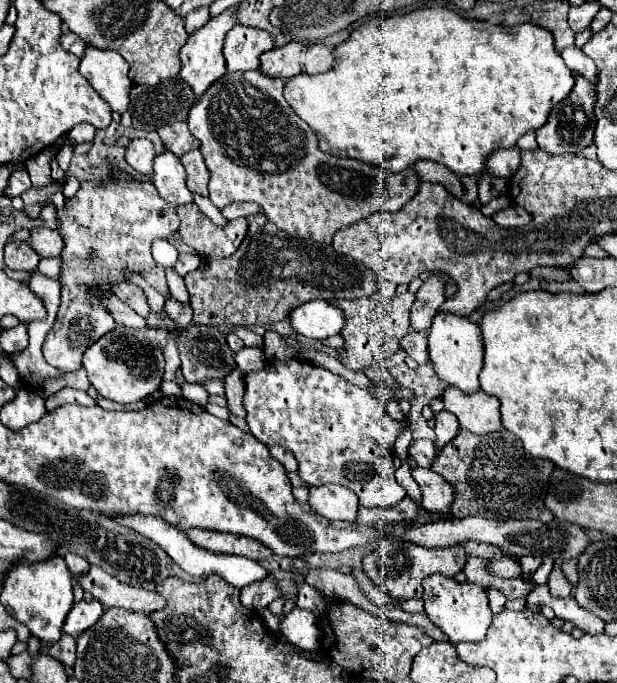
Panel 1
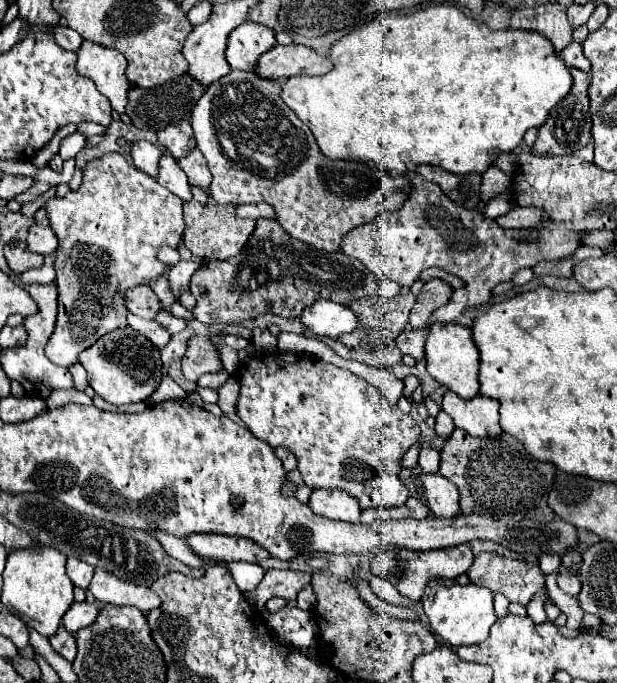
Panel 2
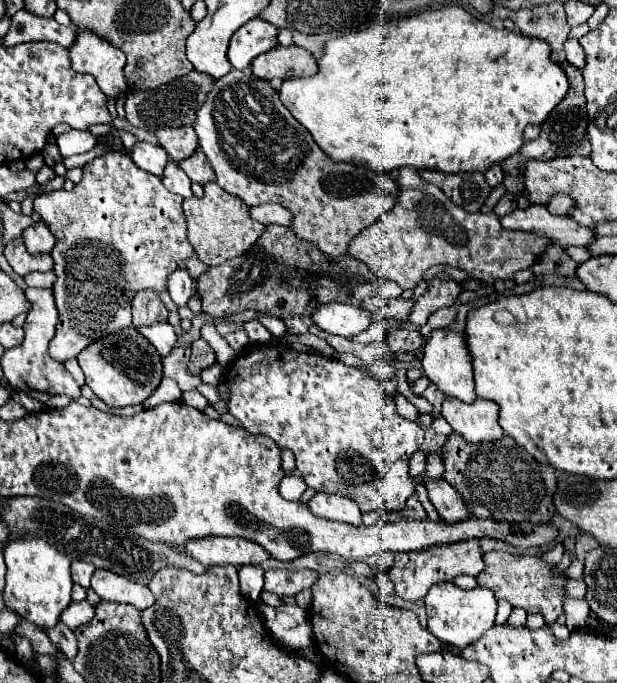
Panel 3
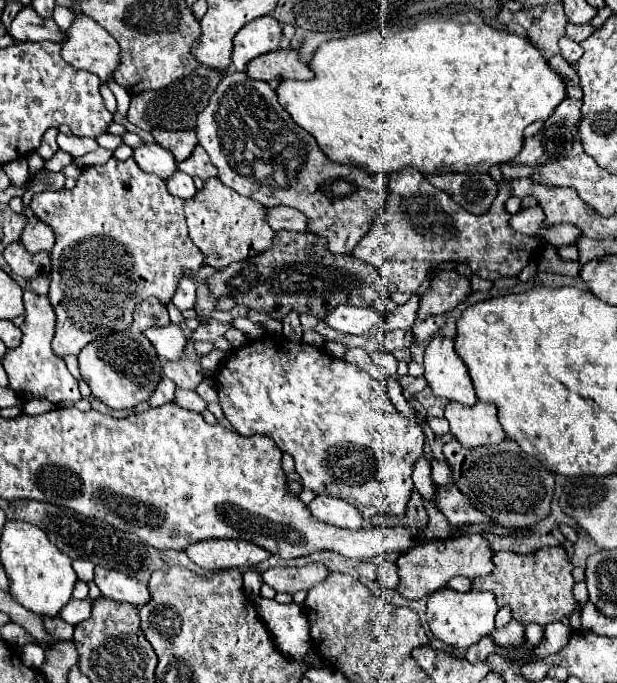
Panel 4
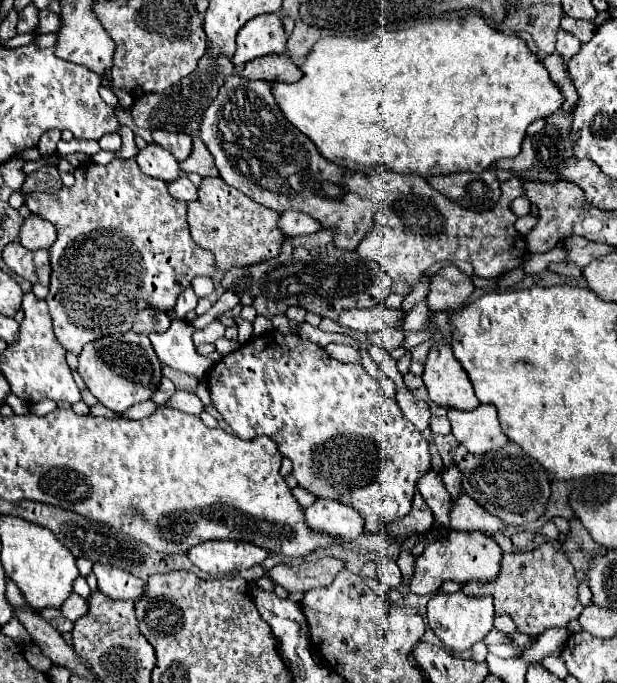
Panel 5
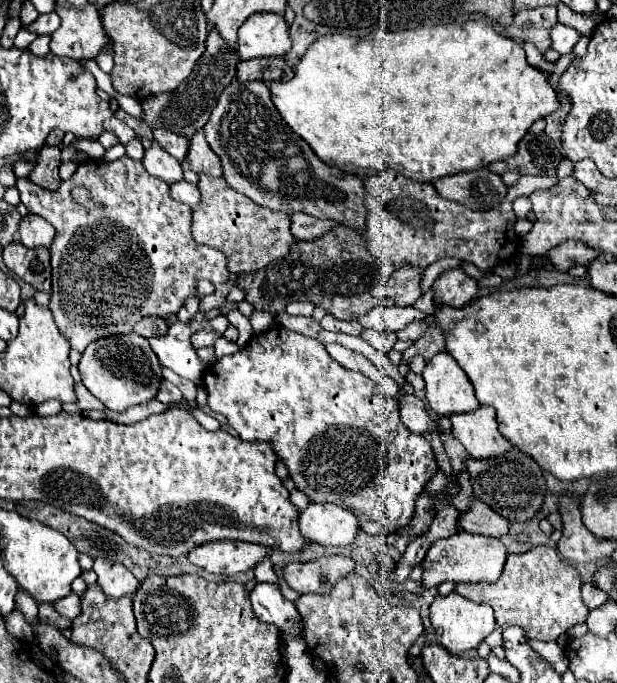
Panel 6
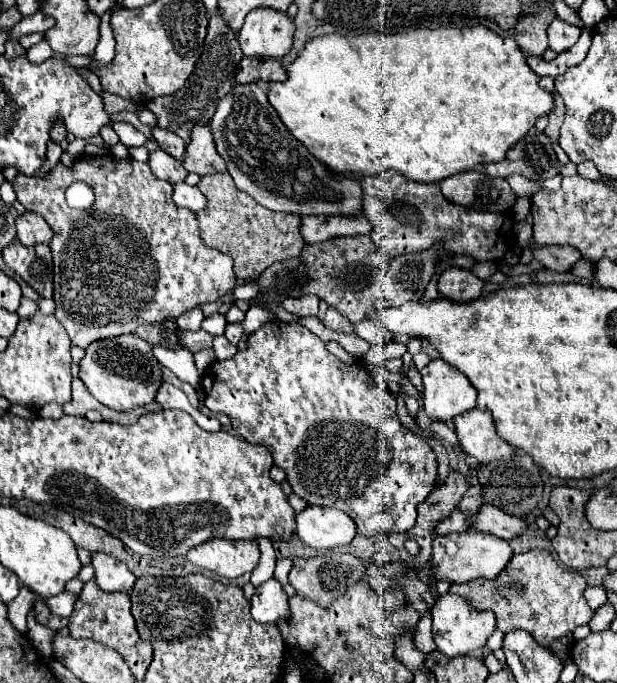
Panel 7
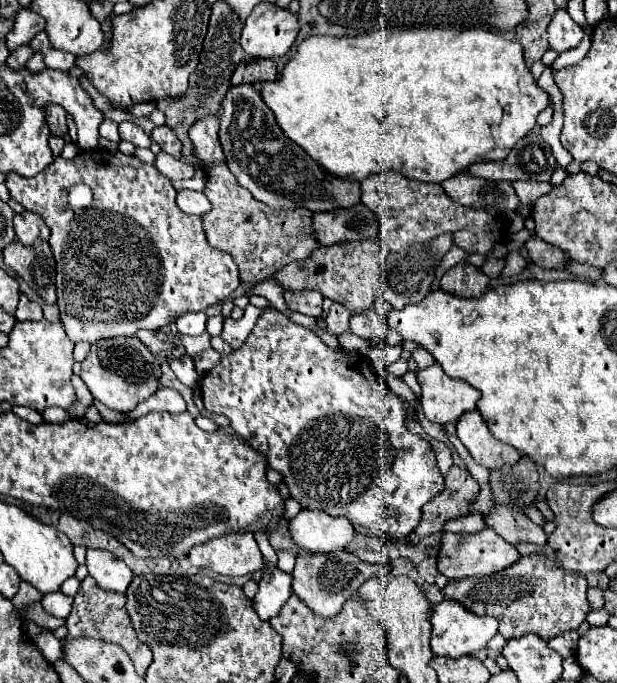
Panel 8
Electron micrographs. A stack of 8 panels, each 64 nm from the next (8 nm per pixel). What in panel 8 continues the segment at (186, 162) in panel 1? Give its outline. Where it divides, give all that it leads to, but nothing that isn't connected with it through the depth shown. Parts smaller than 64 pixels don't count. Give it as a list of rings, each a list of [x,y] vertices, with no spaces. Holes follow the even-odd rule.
[[[206,116],[204,120],[198,120],[190,128],[190,140],[194,142],[194,152],[200,158],[200,166],[208,170],[210,164],[224,160],[220,140],[220,116]]]

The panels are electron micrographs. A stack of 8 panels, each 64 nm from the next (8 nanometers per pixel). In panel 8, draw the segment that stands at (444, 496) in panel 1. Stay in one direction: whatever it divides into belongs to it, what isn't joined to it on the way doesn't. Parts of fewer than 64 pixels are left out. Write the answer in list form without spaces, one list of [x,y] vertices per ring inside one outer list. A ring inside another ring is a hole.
[[[496,506],[486,516],[486,524],[514,546],[520,542],[532,542],[538,546],[546,544],[546,532],[518,508]]]

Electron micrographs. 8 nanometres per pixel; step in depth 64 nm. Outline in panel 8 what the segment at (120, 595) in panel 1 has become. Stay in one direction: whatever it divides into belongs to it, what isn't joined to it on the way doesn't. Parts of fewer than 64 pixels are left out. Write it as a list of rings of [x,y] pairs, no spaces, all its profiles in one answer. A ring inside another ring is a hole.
[[[86,550],[86,566],[90,576],[98,582],[102,590],[126,592],[132,582],[132,570],[118,558],[114,558],[108,550]]]

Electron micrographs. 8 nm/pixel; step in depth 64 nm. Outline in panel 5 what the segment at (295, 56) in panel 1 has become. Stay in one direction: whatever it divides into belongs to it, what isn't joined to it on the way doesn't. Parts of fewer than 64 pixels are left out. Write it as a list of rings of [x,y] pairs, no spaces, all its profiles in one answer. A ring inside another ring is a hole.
[[[272,54],[272,56],[262,56],[244,64],[244,68],[240,70],[240,76],[244,76],[246,80],[296,82],[302,76],[302,72],[290,60],[288,54]]]

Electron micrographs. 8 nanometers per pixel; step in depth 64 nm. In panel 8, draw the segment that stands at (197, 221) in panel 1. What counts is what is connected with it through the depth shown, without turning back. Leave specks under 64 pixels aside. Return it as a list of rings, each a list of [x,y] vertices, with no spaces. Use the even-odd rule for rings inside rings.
[[[212,164],[208,170],[208,182],[204,194],[212,202],[212,210],[204,214],[204,228],[208,242],[234,256],[240,268],[240,280],[244,284],[258,284],[274,276],[284,264],[308,260],[316,248],[320,248],[316,236],[312,236],[312,216],[308,208],[294,210],[274,210],[260,204],[246,188],[242,188],[228,172],[228,164]]]

